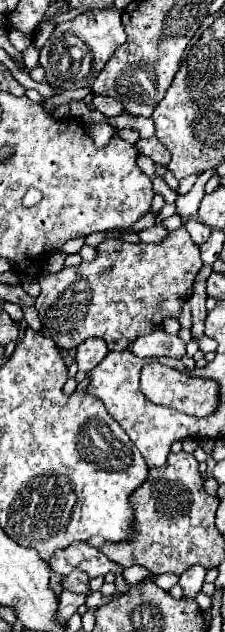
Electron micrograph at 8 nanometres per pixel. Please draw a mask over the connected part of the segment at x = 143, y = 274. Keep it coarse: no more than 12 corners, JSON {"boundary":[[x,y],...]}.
{"boundary":[[180,226],[40,278],[42,334],[126,350],[202,268]]}

